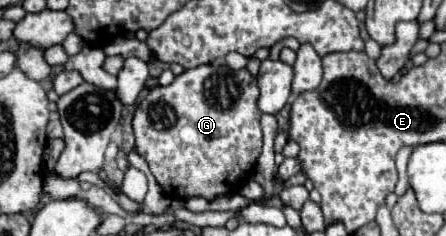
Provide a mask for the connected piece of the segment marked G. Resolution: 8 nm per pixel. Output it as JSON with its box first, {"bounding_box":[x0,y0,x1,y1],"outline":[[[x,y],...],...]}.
{"bounding_box":[133,60,263,200],"outline":[[[223,60],[185,70],[175,76],[169,86],[149,90],[133,116],[135,152],[147,160],[149,170],[165,196],[179,200],[185,200],[185,196],[201,196],[213,200],[217,196],[227,196],[239,188],[239,182],[251,176],[263,144],[259,124],[261,110],[257,108],[257,100],[259,88],[255,76],[251,76],[247,68],[231,70]]]}

